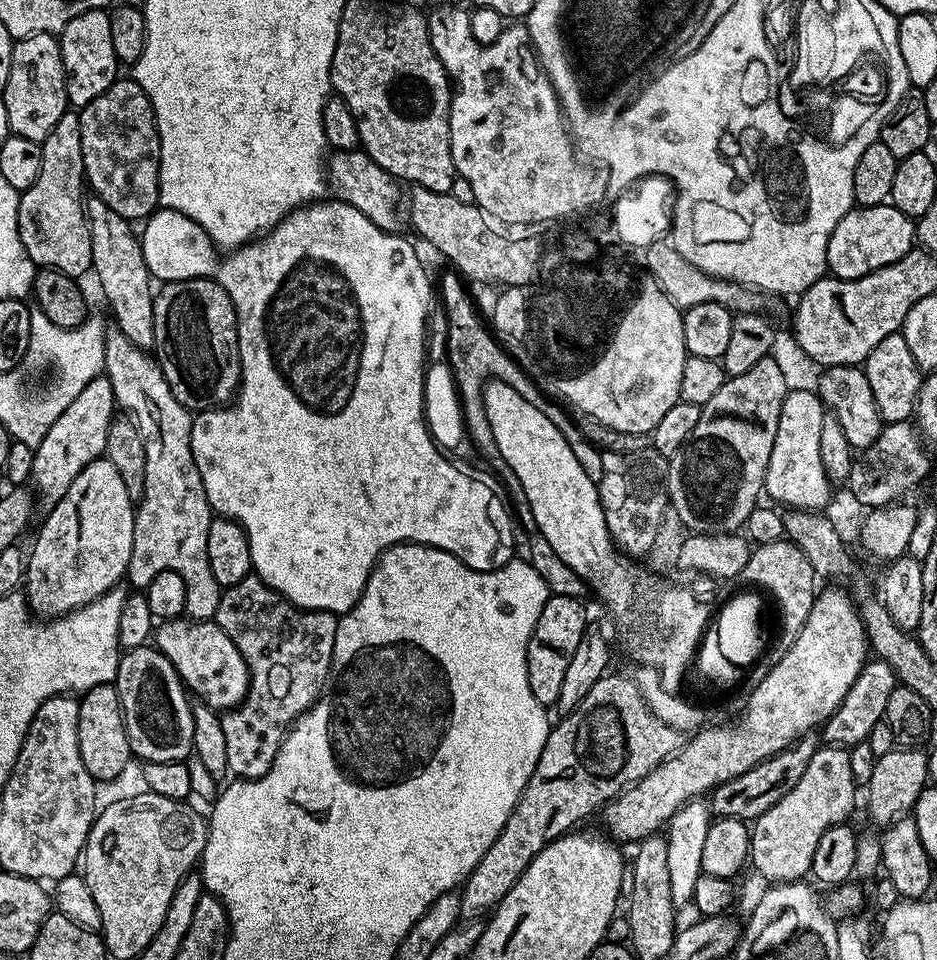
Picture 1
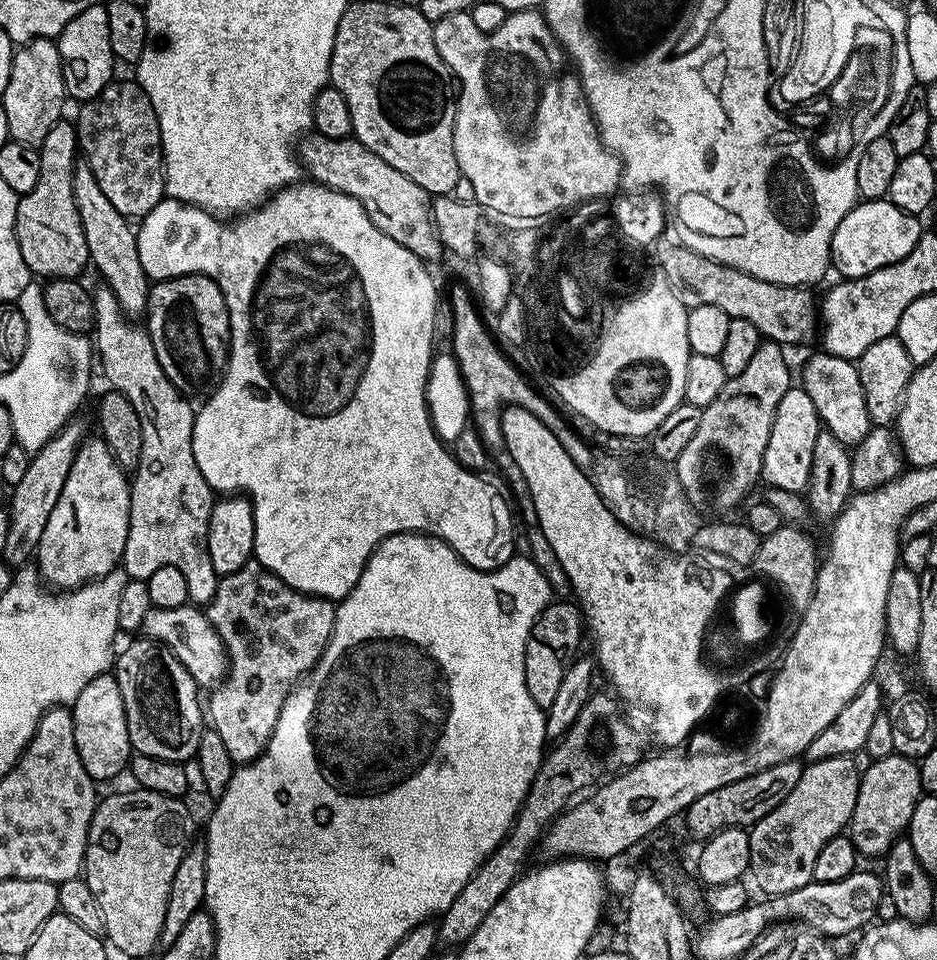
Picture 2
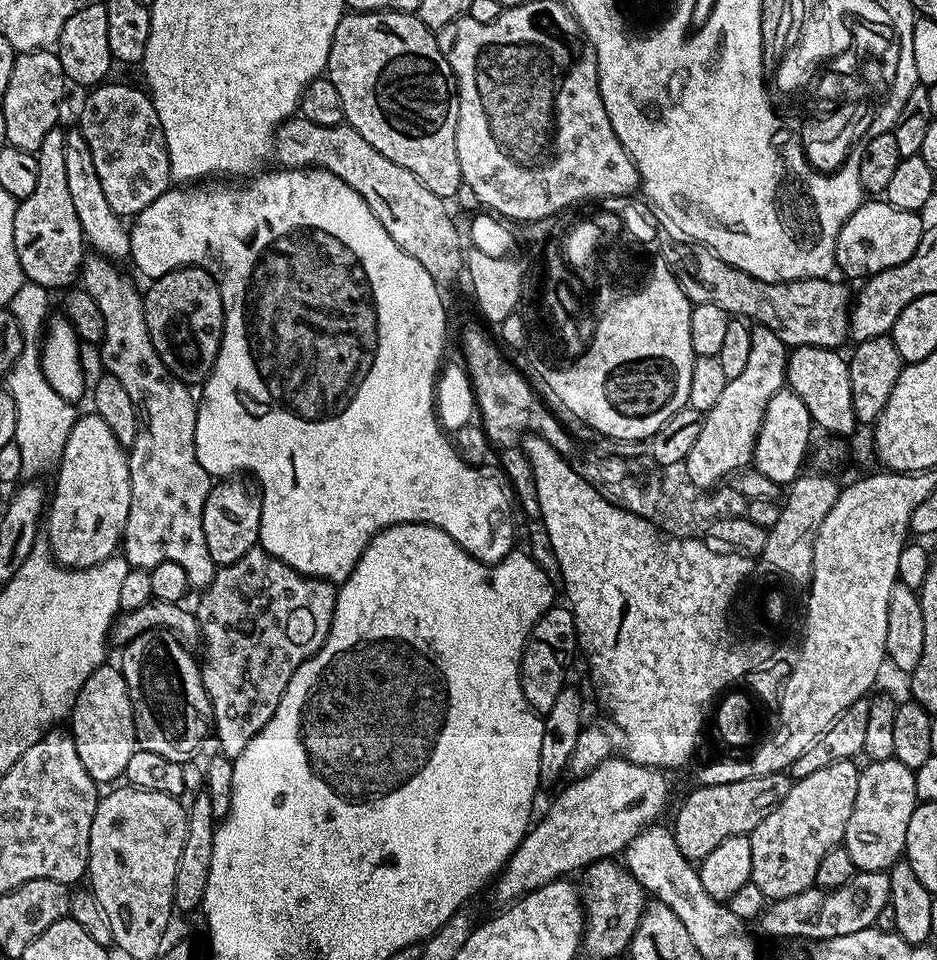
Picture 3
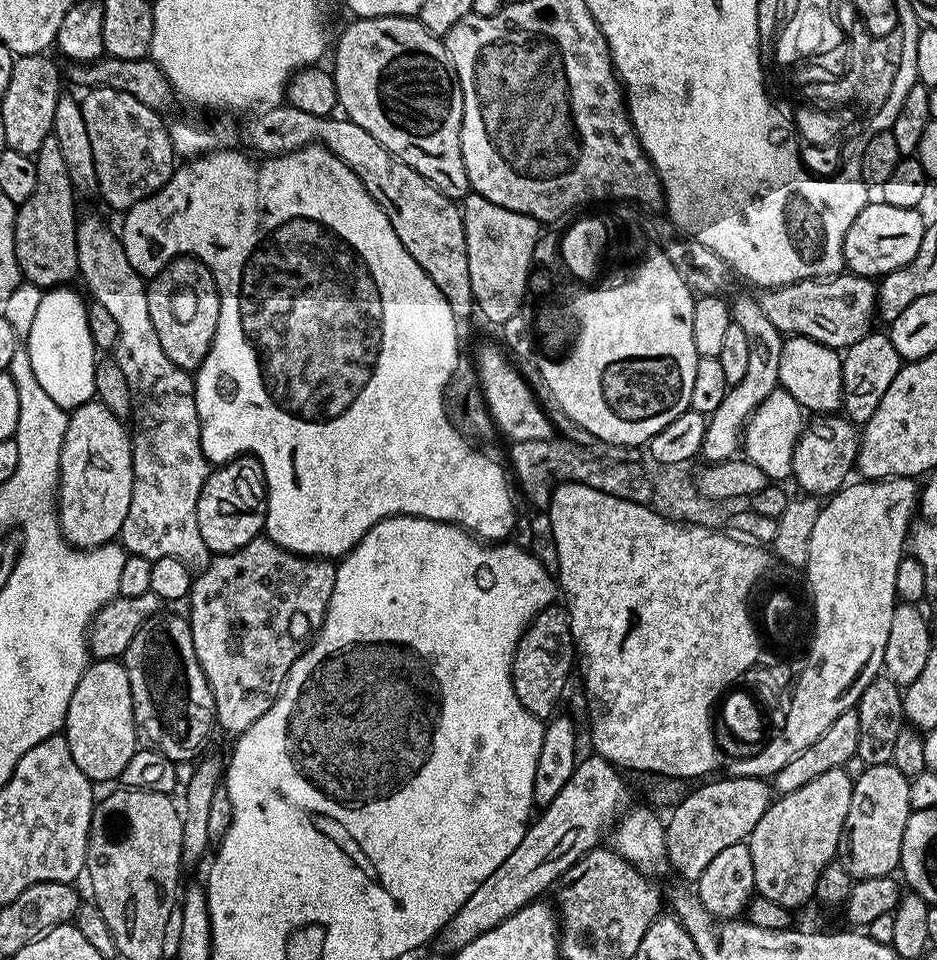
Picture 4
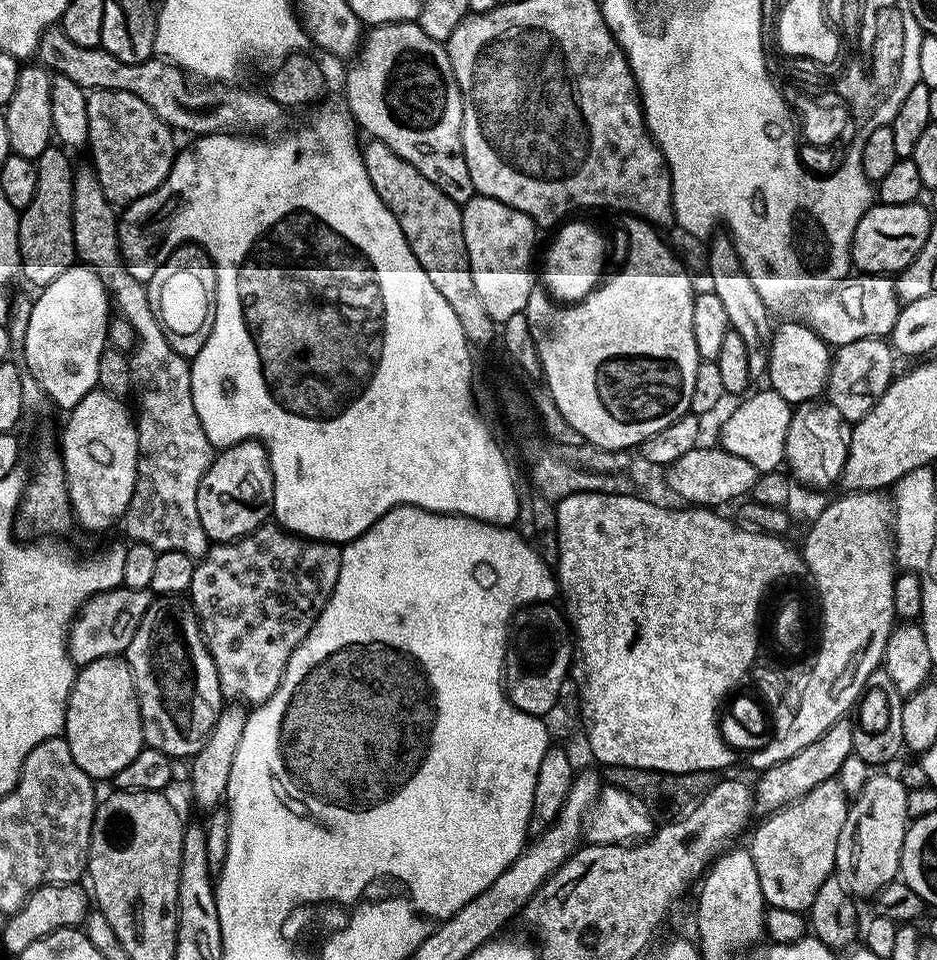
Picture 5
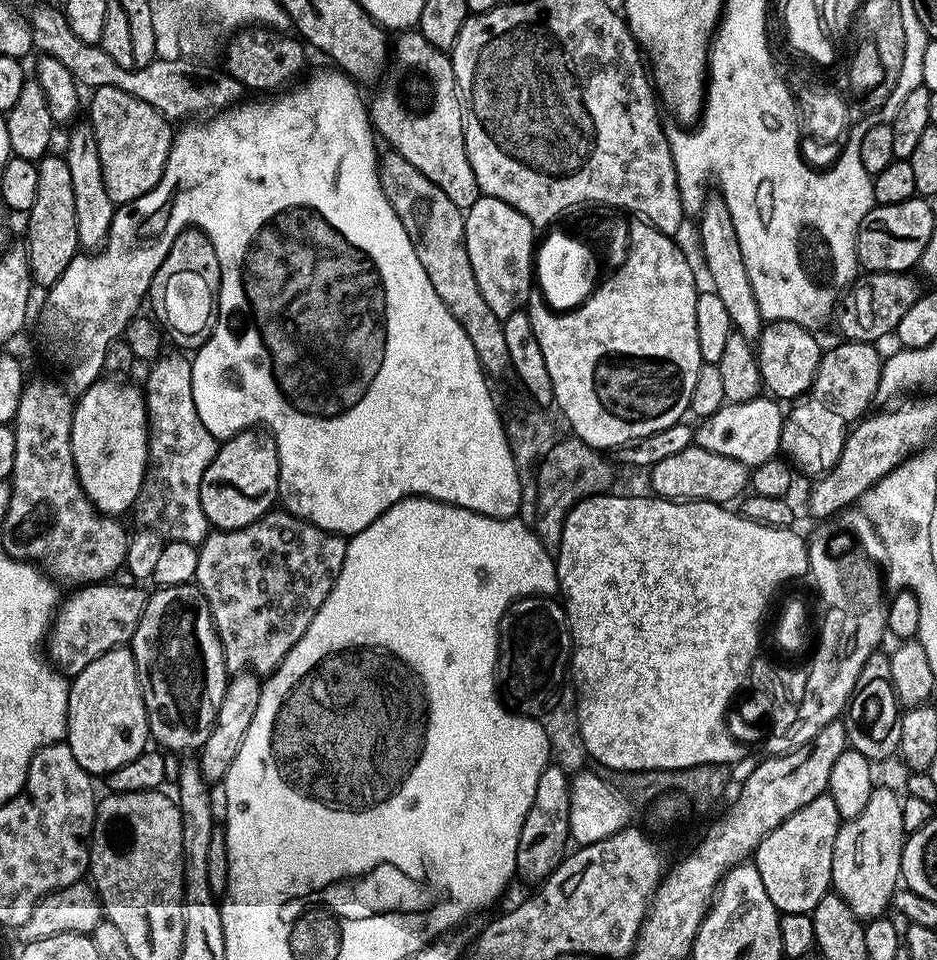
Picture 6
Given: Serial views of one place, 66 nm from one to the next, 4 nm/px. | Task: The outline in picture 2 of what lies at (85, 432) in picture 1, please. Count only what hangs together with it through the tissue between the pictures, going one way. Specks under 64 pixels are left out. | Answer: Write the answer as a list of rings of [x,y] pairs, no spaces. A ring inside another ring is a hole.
[[[73,418],[44,449],[29,459],[22,482],[18,482],[11,489],[12,521],[10,534],[6,538],[6,550],[2,554],[3,563],[9,566],[24,566],[35,557],[36,547],[42,538],[42,530],[46,530],[46,522],[50,522],[50,514],[58,502],[58,494],[62,494],[62,486],[66,486],[66,474],[70,474],[70,466],[74,466],[76,451],[85,439],[83,422],[80,418]]]

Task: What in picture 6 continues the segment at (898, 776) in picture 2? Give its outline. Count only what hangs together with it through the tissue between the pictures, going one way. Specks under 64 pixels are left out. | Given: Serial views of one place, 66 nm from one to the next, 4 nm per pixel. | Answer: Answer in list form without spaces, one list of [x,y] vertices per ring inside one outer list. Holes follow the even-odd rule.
[[[876,786],[856,818],[843,821],[834,842],[832,888],[862,922],[883,917],[901,883],[900,867],[906,833],[902,826],[902,800],[888,788]]]

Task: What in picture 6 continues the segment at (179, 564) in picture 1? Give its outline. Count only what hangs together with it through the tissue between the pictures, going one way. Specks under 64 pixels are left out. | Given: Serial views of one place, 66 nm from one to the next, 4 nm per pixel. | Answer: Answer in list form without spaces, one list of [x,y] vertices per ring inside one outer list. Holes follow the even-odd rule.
[[[80,118],[68,129],[68,149],[62,152],[70,166],[70,183],[74,185],[74,218],[78,218],[78,242],[81,249],[96,250],[108,238],[114,205],[102,182],[102,158],[98,158],[98,142],[87,119]],[[172,350],[169,356],[161,355],[149,368],[152,369],[142,383],[148,407],[148,469],[134,505],[136,520],[140,523],[137,525],[157,532],[165,541],[198,546],[210,531],[200,497],[202,474],[214,462],[218,441],[202,426],[202,418],[198,418],[198,409],[194,406],[191,359]]]

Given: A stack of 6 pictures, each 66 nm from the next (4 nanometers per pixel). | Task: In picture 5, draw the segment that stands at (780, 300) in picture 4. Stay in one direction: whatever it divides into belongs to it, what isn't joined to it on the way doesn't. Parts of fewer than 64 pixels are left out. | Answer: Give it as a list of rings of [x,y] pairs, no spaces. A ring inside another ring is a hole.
[[[849,274],[827,292],[809,299],[807,304],[808,309],[802,316],[803,323],[813,328],[829,346],[849,344],[875,336],[891,337],[894,322],[898,322],[902,307],[895,279],[888,274]]]

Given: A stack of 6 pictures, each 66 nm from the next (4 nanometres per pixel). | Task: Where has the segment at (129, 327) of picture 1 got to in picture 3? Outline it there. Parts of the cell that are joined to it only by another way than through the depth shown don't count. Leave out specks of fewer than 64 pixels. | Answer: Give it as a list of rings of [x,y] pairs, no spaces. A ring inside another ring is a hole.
[[[72,128],[72,131],[69,129],[65,133],[63,154],[65,155],[66,186],[69,187],[70,199],[73,200],[74,210],[77,211],[78,222],[82,226],[85,241],[99,255],[104,255],[114,262],[126,260],[132,251],[129,231],[121,217],[110,209],[110,204],[102,193],[102,184],[98,179],[98,174],[95,173],[93,158],[79,129]]]

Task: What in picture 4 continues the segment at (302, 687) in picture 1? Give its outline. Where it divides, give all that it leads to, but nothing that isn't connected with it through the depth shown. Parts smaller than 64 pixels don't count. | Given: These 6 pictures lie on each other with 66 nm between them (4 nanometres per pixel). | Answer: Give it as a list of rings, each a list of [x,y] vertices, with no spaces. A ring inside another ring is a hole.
[[[264,534],[246,542],[246,546],[242,546],[242,550],[234,550],[230,554],[222,554],[221,556],[213,555],[207,566],[193,579],[192,590],[186,597],[186,605],[188,604],[186,619],[194,638],[194,654],[198,654],[198,662],[206,674],[206,682],[210,686],[212,697],[216,703],[216,724],[219,727],[222,726],[226,731],[233,732],[233,734],[245,732],[247,728],[254,726],[254,722],[258,722],[258,718],[262,718],[262,714],[266,714],[266,710],[270,710],[270,706],[274,706],[278,694],[284,689],[284,683],[290,674],[290,666],[294,666],[294,662],[298,662],[298,658],[315,640],[316,634],[322,626],[328,603],[334,594],[335,581],[336,564],[331,559],[300,556],[296,552],[278,546]]]

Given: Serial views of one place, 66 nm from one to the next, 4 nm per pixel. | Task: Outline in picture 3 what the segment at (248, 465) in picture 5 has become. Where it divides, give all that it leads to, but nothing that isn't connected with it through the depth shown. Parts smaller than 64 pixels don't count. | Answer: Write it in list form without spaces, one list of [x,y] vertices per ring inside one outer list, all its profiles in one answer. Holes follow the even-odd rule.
[[[237,474],[213,483],[202,510],[202,530],[206,534],[206,550],[210,550],[210,558],[214,558],[216,565],[238,562],[242,554],[257,547],[263,505],[255,479]]]

